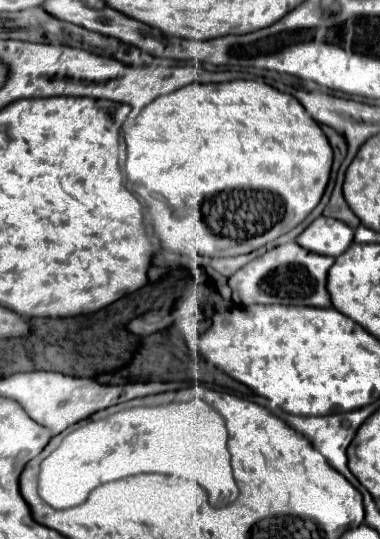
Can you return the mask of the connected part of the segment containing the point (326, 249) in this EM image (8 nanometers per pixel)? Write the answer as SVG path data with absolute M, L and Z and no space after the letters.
M320 216L316 218L298 238L296 242L316 254L322 256L340 256L348 250L354 240L354 230L342 220Z

